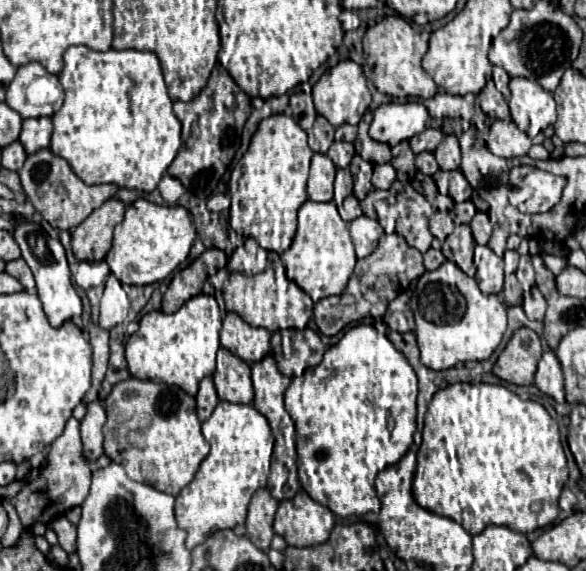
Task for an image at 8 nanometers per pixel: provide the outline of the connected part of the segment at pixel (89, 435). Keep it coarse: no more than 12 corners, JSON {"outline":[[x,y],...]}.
{"outline":[[102,400],[88,404],[82,420],[84,456],[96,460],[104,450]]}

